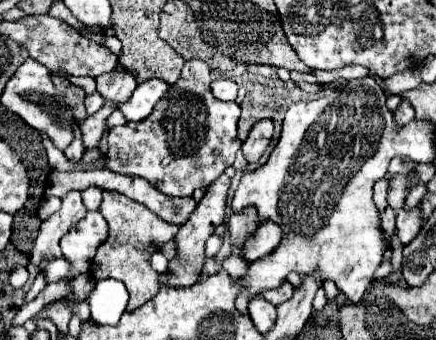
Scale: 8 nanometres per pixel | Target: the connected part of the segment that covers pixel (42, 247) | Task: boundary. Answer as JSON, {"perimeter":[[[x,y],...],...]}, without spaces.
{"perimeter":[[[71,190],[61,198],[61,208],[51,214],[39,228],[39,236],[35,240],[35,248],[31,254],[31,262],[39,264],[41,260],[53,260],[61,258],[59,240],[69,228],[79,222],[87,214],[87,208],[81,198],[81,190]]]}

